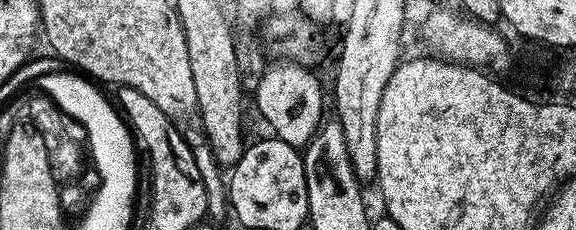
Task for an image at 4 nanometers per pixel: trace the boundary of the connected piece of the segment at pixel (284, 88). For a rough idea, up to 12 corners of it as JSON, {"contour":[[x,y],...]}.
{"contour":[[288,59],[253,101],[272,134],[301,149],[323,121],[323,89]]}

